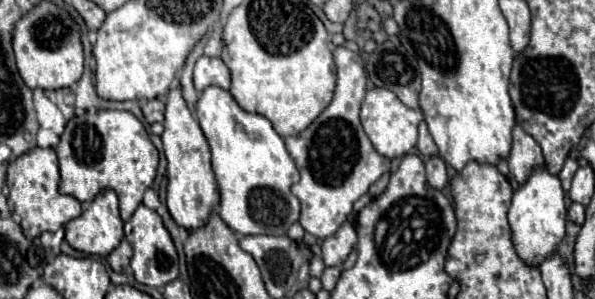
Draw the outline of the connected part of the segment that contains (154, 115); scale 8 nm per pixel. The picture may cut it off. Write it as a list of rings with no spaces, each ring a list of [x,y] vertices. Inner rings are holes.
[[[145,100],[141,102],[141,110],[145,114],[145,120],[149,124],[153,122],[163,122],[163,112],[165,112],[165,104],[159,100]]]

